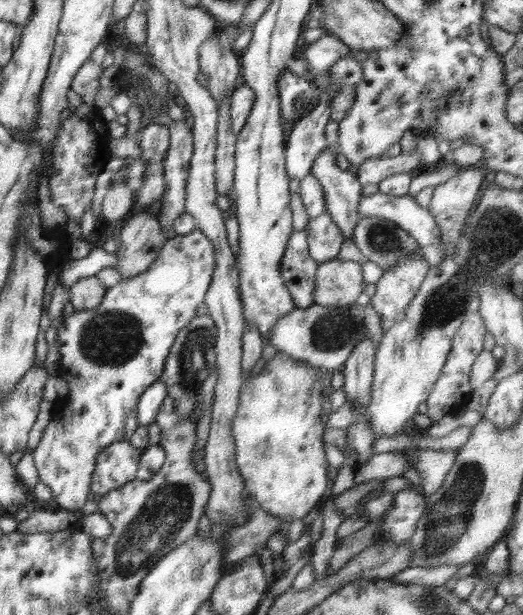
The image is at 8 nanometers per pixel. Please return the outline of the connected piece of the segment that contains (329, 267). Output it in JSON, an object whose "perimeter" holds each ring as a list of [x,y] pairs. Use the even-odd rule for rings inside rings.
{"perimeter":[[[336,258],[318,264],[314,304],[346,307],[357,303],[365,287],[361,266],[359,262]]]}

